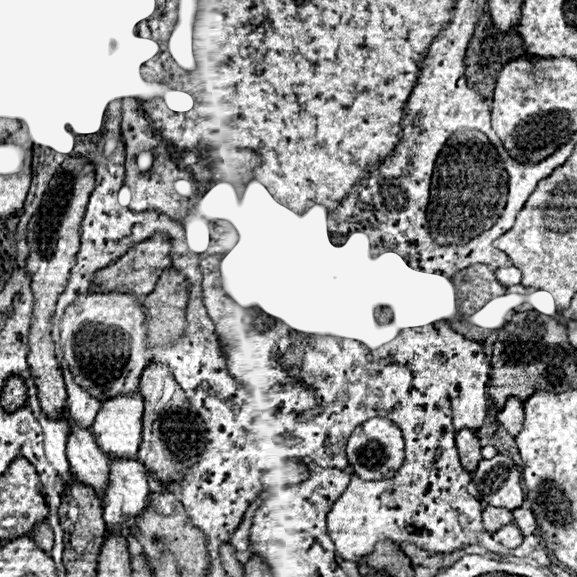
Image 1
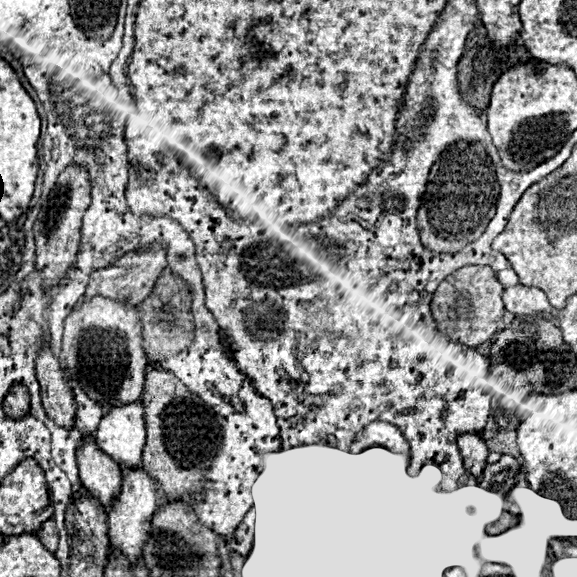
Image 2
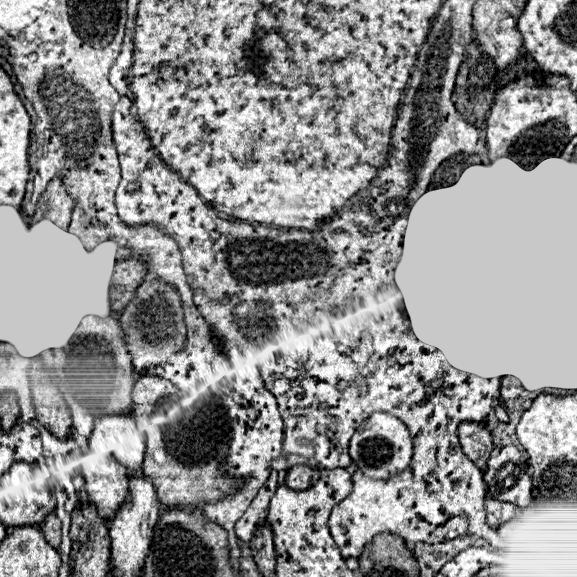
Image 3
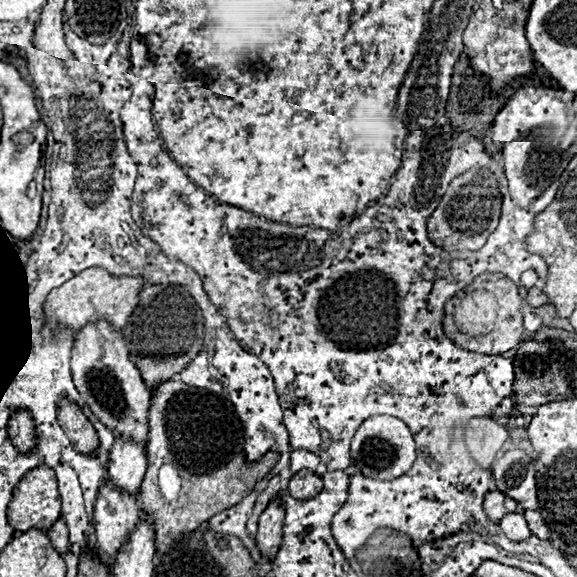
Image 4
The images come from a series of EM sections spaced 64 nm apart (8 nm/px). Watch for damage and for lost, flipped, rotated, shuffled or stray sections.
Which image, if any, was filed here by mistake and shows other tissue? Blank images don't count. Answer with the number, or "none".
none

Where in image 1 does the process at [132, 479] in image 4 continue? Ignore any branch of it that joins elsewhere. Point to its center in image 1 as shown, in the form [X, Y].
[118, 429]

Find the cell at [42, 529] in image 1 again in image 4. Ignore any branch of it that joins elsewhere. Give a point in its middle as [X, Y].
[60, 534]

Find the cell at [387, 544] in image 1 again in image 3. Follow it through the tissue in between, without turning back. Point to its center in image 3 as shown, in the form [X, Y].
[390, 567]

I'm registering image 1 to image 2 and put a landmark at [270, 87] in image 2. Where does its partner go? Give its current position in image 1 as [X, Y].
[274, 85]

